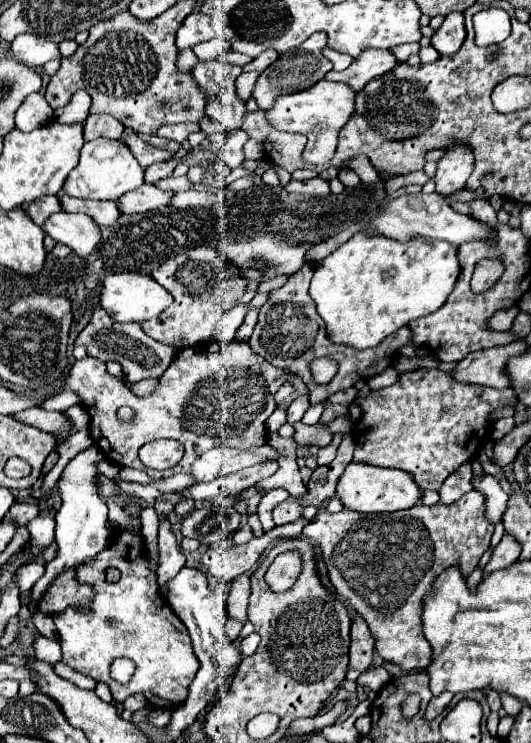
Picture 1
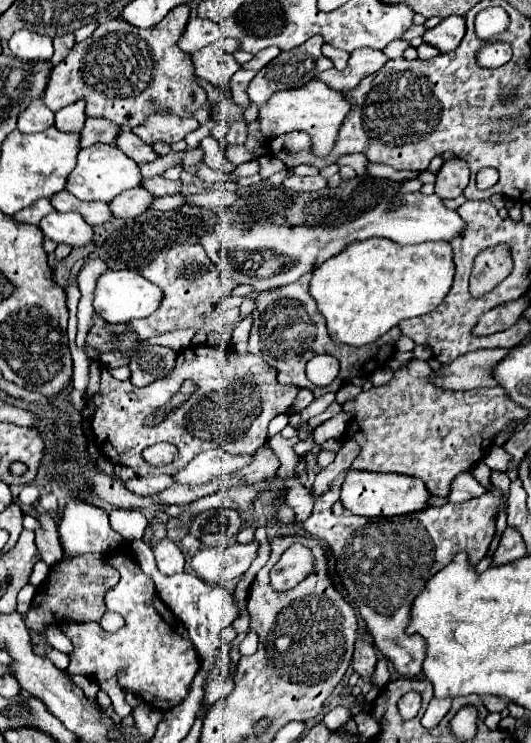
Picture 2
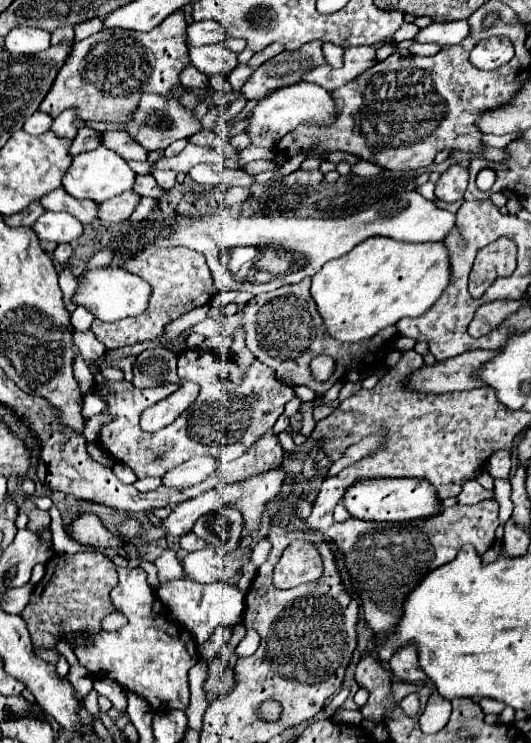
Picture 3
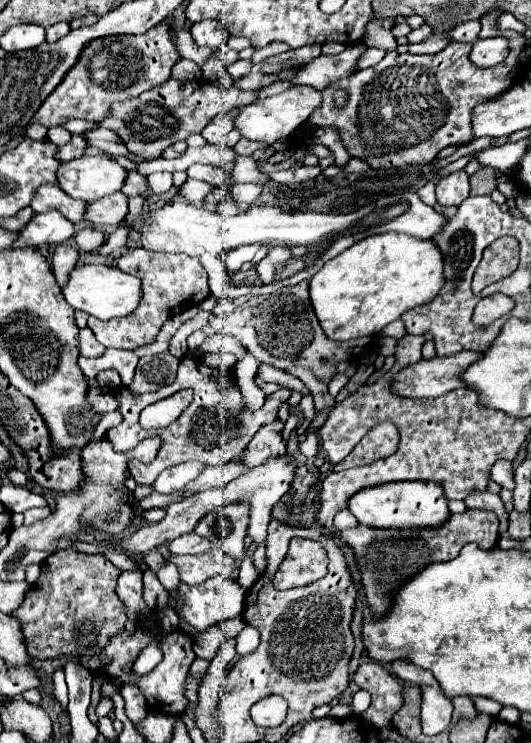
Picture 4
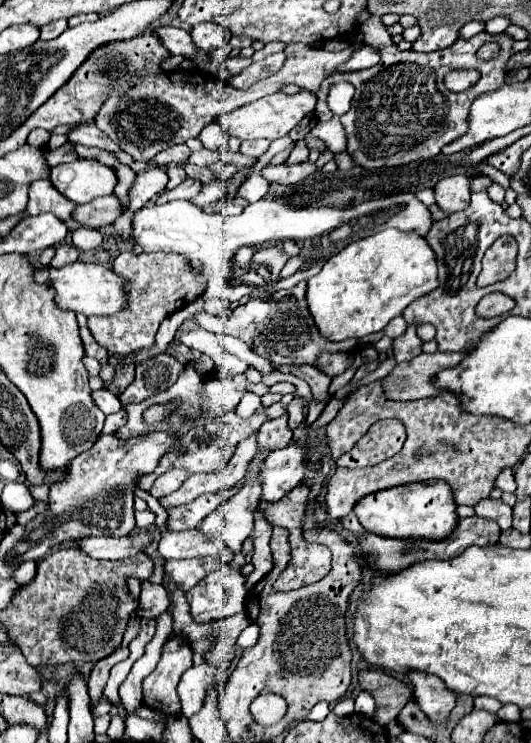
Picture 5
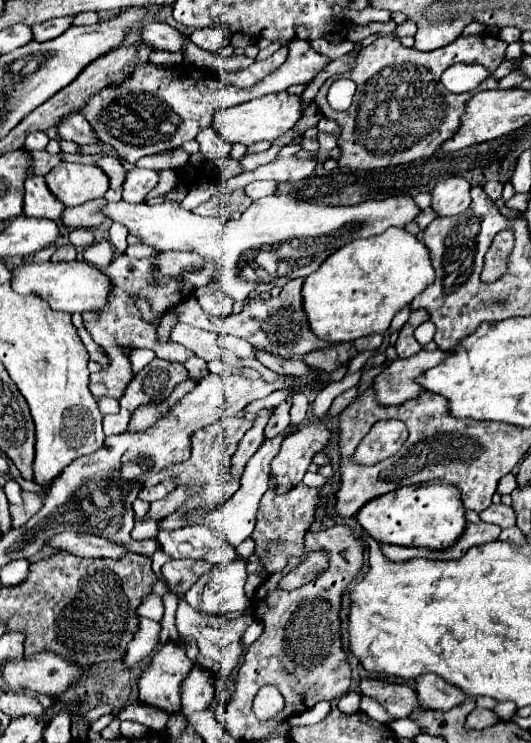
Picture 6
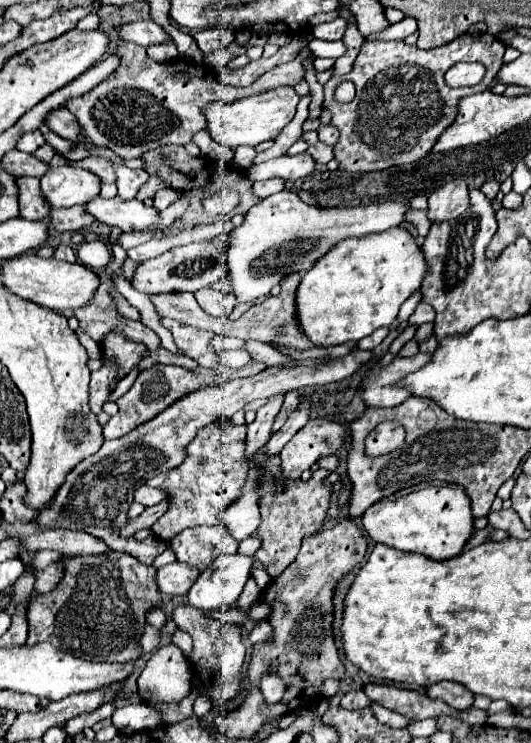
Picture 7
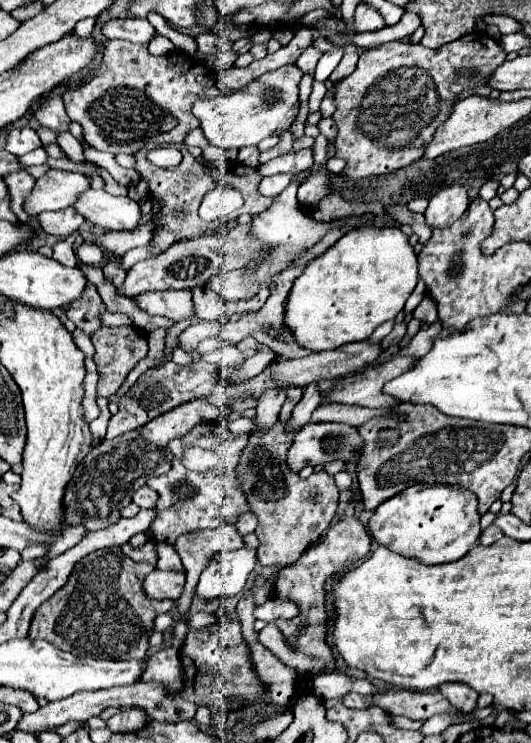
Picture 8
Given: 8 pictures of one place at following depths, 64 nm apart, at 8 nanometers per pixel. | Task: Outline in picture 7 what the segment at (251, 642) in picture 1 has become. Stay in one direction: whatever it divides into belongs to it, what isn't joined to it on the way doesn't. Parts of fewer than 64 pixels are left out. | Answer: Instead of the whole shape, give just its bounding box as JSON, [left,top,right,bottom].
[248,620,272,644]

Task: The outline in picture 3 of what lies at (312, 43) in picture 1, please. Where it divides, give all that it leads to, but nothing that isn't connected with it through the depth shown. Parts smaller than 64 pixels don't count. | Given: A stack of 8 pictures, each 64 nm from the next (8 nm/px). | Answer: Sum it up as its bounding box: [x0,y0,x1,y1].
[242,40,324,100]

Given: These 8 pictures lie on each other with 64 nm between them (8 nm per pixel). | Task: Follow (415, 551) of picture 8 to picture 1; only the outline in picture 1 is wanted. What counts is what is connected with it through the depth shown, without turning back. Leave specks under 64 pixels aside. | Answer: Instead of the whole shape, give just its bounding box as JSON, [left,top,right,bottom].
[336,460,422,514]

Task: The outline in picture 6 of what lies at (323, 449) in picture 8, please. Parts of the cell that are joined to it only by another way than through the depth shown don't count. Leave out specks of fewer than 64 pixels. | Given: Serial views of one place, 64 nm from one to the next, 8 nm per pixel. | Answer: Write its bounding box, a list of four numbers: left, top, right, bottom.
[270,420,330,494]

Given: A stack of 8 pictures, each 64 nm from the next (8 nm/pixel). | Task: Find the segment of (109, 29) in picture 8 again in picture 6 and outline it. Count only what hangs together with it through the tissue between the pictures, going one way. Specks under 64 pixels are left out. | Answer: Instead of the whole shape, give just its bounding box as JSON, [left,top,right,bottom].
[140,22,186,52]

